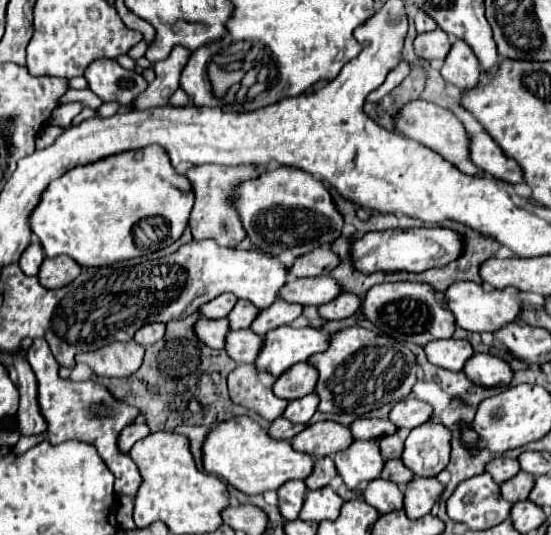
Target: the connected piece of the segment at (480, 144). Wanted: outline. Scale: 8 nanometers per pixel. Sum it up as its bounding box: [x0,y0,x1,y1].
[468,132,524,184]

